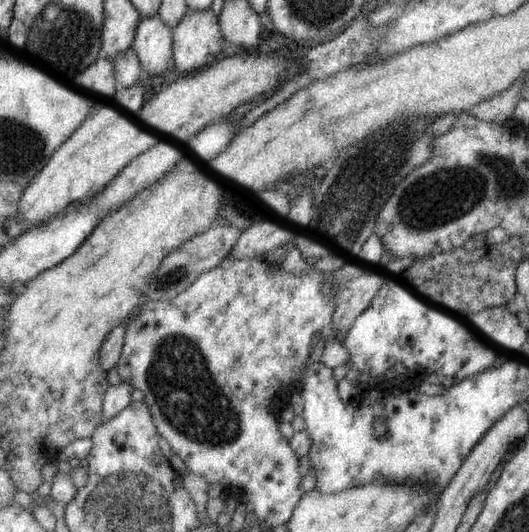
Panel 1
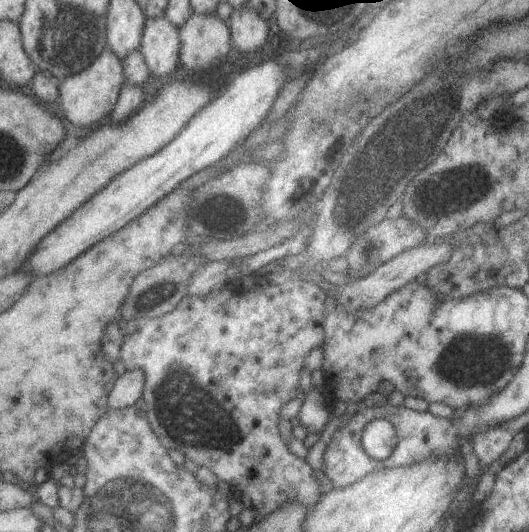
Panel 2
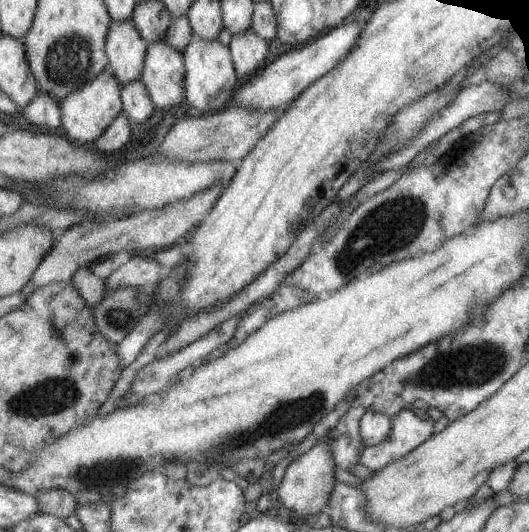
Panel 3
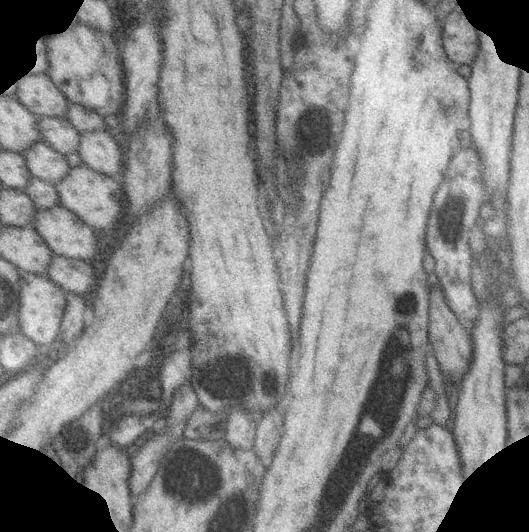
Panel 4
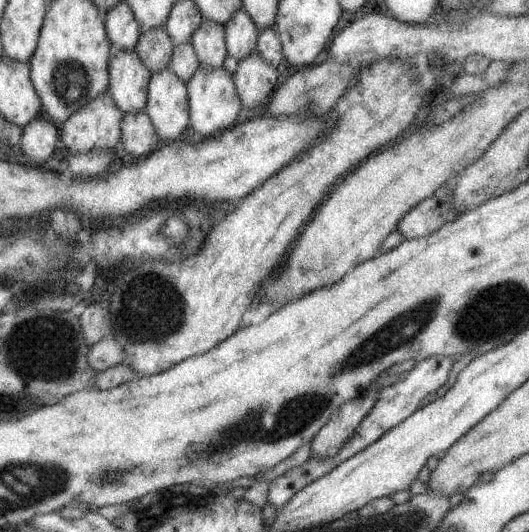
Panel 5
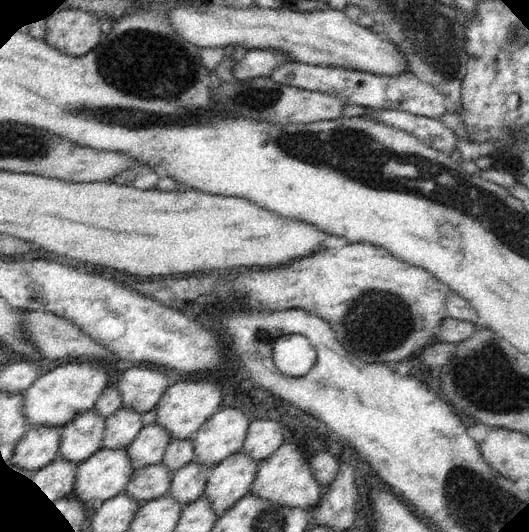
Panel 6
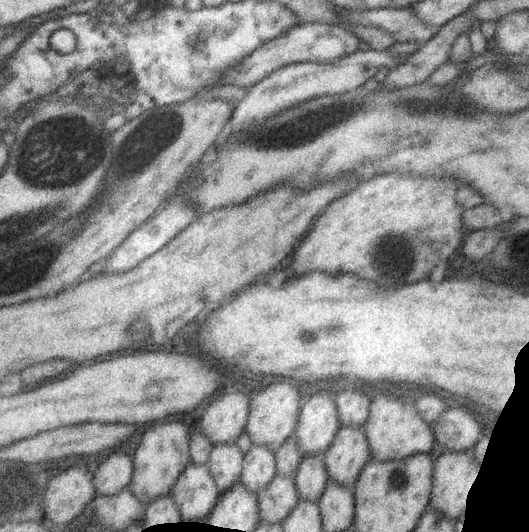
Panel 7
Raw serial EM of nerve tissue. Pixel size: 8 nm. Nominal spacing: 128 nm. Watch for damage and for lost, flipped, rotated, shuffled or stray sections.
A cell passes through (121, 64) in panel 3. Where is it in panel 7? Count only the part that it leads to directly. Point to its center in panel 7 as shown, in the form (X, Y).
(348, 452)

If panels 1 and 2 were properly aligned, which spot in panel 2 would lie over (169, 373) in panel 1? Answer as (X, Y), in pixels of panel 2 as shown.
(164, 381)

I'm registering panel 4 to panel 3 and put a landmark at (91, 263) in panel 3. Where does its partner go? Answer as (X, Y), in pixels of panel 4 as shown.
(153, 399)

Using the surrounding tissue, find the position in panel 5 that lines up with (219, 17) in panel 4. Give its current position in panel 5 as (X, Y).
(430, 75)

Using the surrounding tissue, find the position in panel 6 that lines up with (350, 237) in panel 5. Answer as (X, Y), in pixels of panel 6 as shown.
(185, 223)

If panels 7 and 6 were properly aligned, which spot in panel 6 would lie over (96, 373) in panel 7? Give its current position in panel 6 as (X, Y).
(65, 273)

